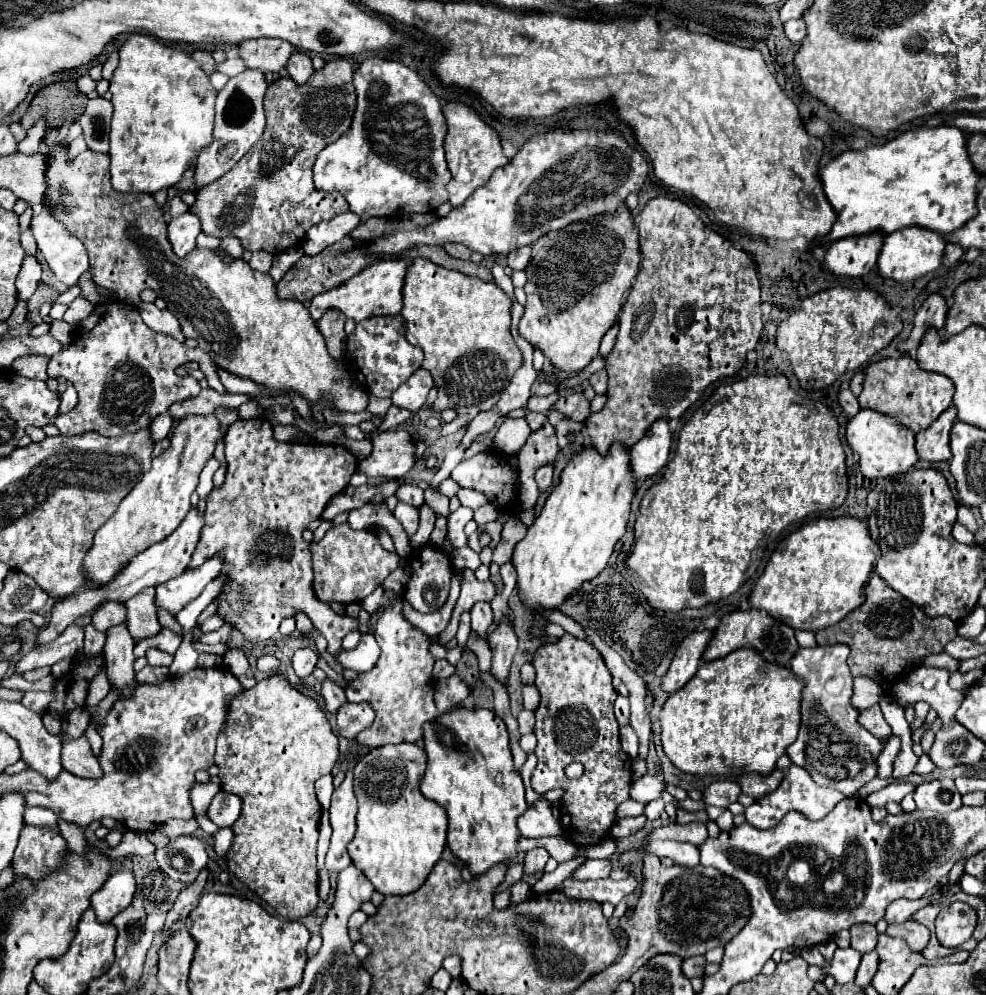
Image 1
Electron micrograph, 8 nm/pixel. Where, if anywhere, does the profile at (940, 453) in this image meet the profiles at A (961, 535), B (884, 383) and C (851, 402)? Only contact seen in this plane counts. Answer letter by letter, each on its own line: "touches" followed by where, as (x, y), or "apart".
A: apart
B: touches (935, 419)
C: apart

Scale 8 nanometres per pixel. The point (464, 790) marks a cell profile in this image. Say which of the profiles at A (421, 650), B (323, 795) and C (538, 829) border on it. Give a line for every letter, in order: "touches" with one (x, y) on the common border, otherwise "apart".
A: touches (424, 725)
B: apart
C: touches (517, 819)

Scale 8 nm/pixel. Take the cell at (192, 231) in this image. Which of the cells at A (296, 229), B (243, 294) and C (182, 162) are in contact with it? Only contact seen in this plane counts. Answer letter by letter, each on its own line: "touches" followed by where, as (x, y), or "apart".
A: touches (197, 218)
B: touches (171, 246)
C: apart

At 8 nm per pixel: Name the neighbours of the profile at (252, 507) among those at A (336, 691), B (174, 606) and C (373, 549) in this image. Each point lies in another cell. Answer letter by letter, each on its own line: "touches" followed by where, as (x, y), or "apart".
A: apart
B: touches (210, 558)
C: touches (312, 576)

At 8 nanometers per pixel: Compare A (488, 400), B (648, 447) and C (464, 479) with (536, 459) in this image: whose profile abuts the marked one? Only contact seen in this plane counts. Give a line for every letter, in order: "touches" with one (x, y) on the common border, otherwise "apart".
A: apart
B: apart
C: touches (519, 484)

